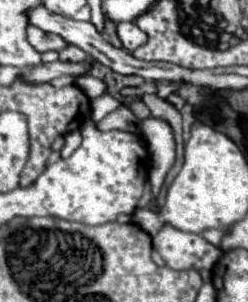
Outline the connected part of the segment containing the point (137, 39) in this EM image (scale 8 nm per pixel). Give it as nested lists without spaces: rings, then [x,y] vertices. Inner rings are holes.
[[[120,22],[118,24],[118,36],[128,52],[134,52],[138,46],[144,46],[148,42],[146,32],[142,32],[134,22]]]

